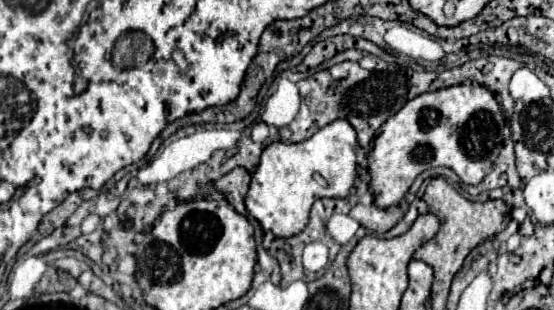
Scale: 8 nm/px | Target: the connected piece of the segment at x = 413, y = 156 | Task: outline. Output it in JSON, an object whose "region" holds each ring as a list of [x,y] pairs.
{"region":[[[472,82],[458,84],[434,92],[424,92],[412,100],[408,100],[394,116],[390,116],[376,132],[374,146],[368,152],[368,172],[370,172],[370,192],[374,196],[374,204],[378,208],[388,208],[400,204],[414,178],[434,166],[452,168],[464,184],[480,184],[486,172],[492,168],[494,160],[502,150],[502,128],[506,126],[506,118],[494,98],[494,94]]]}

